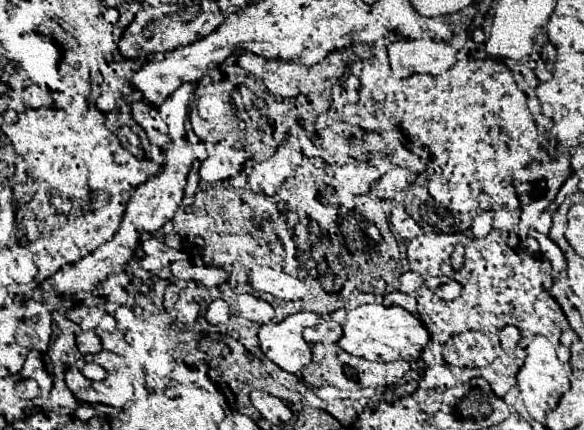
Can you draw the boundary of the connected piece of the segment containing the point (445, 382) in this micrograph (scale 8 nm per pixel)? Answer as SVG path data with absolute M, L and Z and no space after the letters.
M431 365L425 369L425 373L419 379L419 385L425 389L447 389L453 385L453 377L445 365Z

